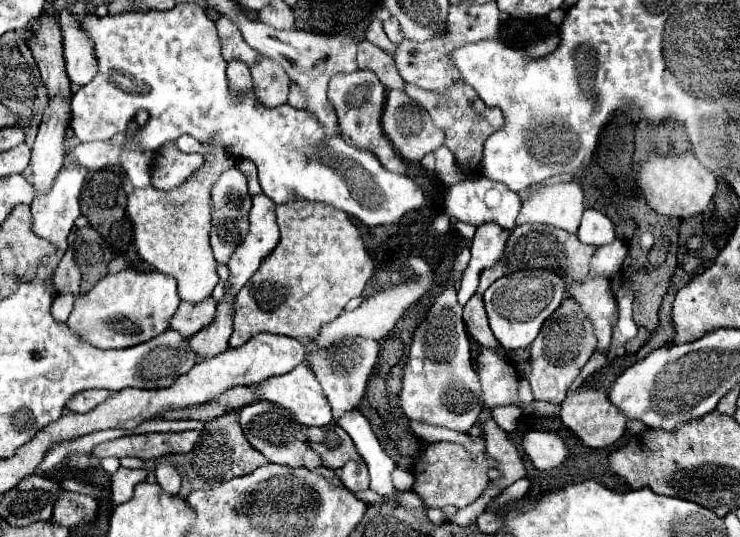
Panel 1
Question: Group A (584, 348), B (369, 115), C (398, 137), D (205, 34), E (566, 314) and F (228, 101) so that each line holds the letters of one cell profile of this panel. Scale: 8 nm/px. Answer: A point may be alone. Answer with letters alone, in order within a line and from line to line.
A E
B
C
D F

